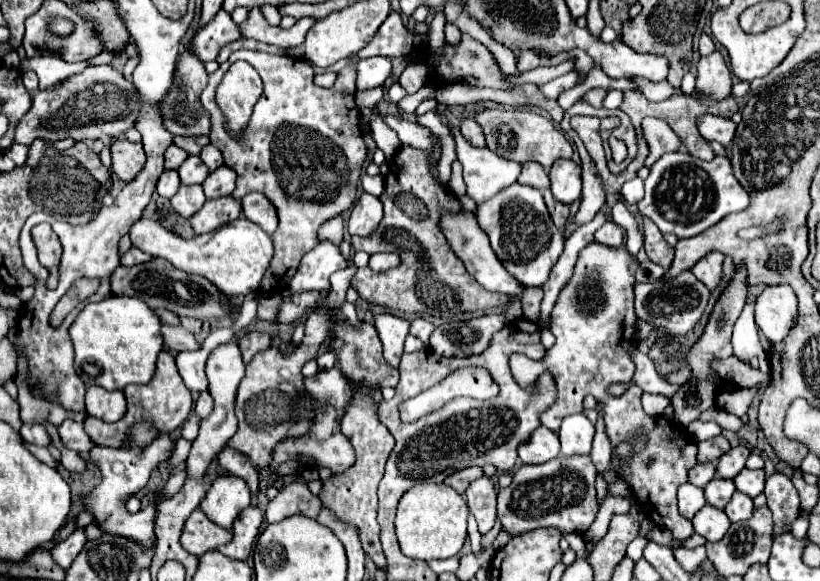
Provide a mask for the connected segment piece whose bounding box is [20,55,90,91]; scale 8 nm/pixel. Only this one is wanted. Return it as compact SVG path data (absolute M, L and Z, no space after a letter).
M38 55L33 58L25 58L20 63L20 68L30 68L38 76L39 84L37 90L45 90L54 84L74 74L82 72L90 66L88 60L82 62L68 63L51 55Z

